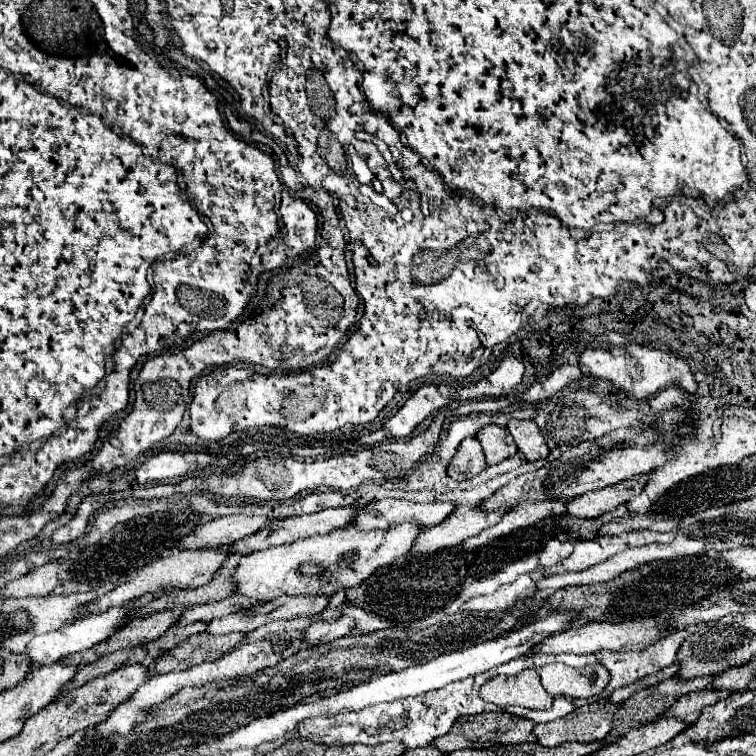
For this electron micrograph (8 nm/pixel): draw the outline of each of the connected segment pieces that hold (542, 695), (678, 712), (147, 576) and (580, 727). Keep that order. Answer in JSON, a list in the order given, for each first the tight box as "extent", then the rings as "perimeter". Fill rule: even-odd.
[{"extent":[479,670,553,710],"perimeter":[[[523,670],[517,676],[495,676],[479,690],[485,702],[497,706],[523,706],[533,710],[547,710],[553,706],[553,696],[545,692],[535,670]]]},{"extent":[665,688,731,724],"perimeter":[[[707,688],[707,690],[703,690],[703,692],[693,692],[693,694],[681,696],[681,698],[665,712],[665,716],[667,716],[667,718],[681,718],[683,722],[693,724],[693,722],[697,722],[701,708],[711,706],[711,704],[717,704],[719,700],[727,698],[729,694],[731,694],[729,690],[713,690],[713,688]]]},{"extent":[79,546,227,614],"perimeter":[[[223,546],[219,548],[209,548],[209,550],[175,550],[171,556],[167,558],[159,558],[153,564],[145,566],[133,580],[117,586],[115,590],[107,592],[105,596],[99,596],[87,604],[83,604],[83,610],[79,614],[99,614],[105,612],[113,606],[123,606],[123,602],[129,602],[133,598],[143,598],[145,594],[153,594],[153,590],[189,590],[189,588],[197,588],[203,586],[205,582],[209,582],[213,578],[213,574],[221,568],[221,564],[227,560],[227,550]]]},{"extent":[533,700,619,746],"perimeter":[[[607,700],[575,708],[565,718],[537,724],[533,734],[541,746],[559,746],[565,742],[597,742],[611,730],[611,718],[619,706]]]}]

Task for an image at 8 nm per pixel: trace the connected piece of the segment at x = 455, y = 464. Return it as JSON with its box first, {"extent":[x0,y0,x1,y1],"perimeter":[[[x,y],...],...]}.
{"extent":[447,438,487,482],"perimeter":[[[465,438],[459,444],[457,454],[453,456],[451,464],[447,466],[447,474],[457,482],[465,482],[465,480],[477,476],[479,472],[483,472],[485,466],[487,466],[485,454],[483,454],[477,438]]]}

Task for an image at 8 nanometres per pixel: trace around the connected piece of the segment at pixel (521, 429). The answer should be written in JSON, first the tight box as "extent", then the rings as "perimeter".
{"extent":[507,420,549,462],"perimeter":[[[511,420],[507,424],[519,452],[525,456],[527,462],[537,462],[549,456],[549,448],[545,438],[541,436],[537,424],[533,420]]]}

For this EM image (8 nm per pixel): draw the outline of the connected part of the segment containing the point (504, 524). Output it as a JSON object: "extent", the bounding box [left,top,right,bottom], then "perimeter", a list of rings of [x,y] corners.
{"extent":[461,500,565,552],"perimeter":[[[547,500],[547,502],[537,502],[537,504],[521,504],[517,508],[513,508],[511,512],[507,512],[495,526],[483,530],[479,536],[475,538],[469,538],[465,540],[465,544],[461,546],[461,552],[473,552],[501,536],[507,536],[511,534],[513,530],[519,530],[519,528],[527,528],[543,518],[549,518],[549,516],[559,516],[563,514],[565,508],[563,508],[563,500]]]}

